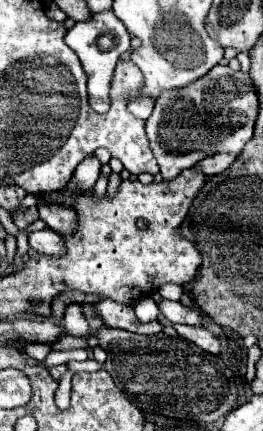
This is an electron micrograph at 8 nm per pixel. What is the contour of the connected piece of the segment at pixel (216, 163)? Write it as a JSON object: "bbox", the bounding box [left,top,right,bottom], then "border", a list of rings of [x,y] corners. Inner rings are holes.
{"bbox":[198,154,236,178],"border":[[[216,154],[216,156],[208,156],[204,158],[202,162],[198,162],[198,168],[200,172],[206,176],[206,178],[212,178],[216,174],[222,174],[232,162],[234,162],[236,156],[226,156],[226,154]]]}

